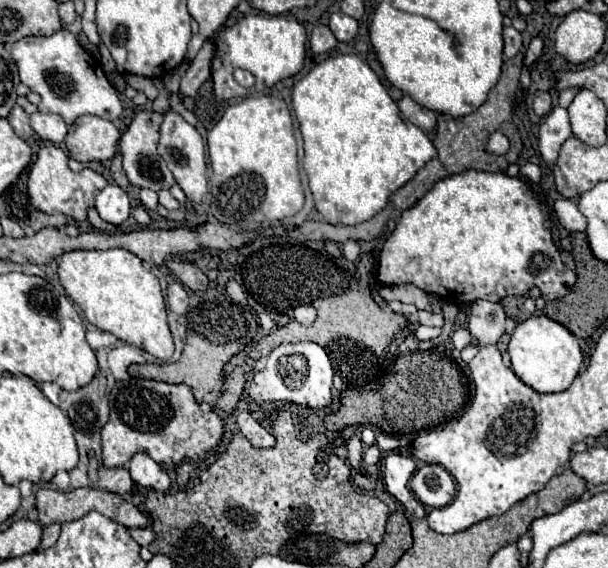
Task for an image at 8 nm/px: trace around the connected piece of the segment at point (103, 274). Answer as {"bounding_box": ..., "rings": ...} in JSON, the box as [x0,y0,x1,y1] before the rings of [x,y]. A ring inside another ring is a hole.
{"bounding_box":[58,249,174,361],"rings":[[[126,249],[70,251],[64,253],[58,263],[58,277],[66,295],[84,311],[92,325],[130,345],[142,347],[162,361],[174,355],[160,281],[134,253]]]}

